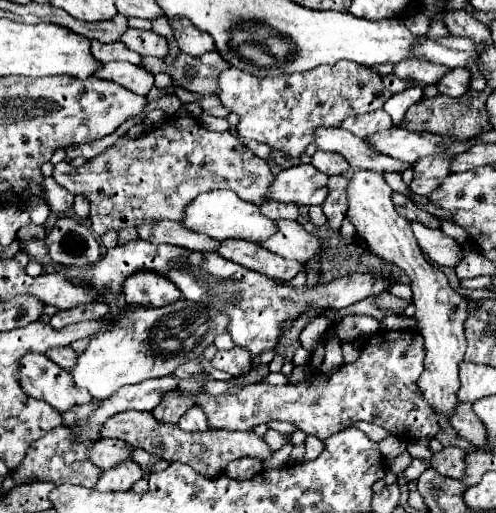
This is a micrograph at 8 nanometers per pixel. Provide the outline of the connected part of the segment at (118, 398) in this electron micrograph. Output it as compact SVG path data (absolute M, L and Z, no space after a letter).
M169 374L165 378L153 378L153 382L141 382L137 386L123 386L117 390L111 398L101 402L97 412L89 420L89 428L73 428L73 432L81 440L99 440L99 428L105 424L105 420L117 412L125 410L145 410L151 412L167 392L173 392L177 388L179 378L175 374Z

